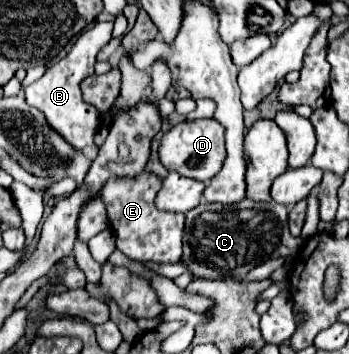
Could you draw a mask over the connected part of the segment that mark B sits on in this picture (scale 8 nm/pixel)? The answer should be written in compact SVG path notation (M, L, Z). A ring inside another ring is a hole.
M110 21L96 23L92 29L84 31L78 37L78 41L74 43L74 47L70 49L70 53L64 59L50 65L50 69L46 71L46 75L42 79L38 79L26 87L28 103L38 107L40 111L44 111L46 121L78 151L82 151L86 145L94 143L92 139L94 139L94 133L98 131L98 125L100 125L98 111L94 107L90 107L88 103L84 103L84 99L82 99L80 83L88 75L94 75L96 55L110 39L112 39L112 23Z

